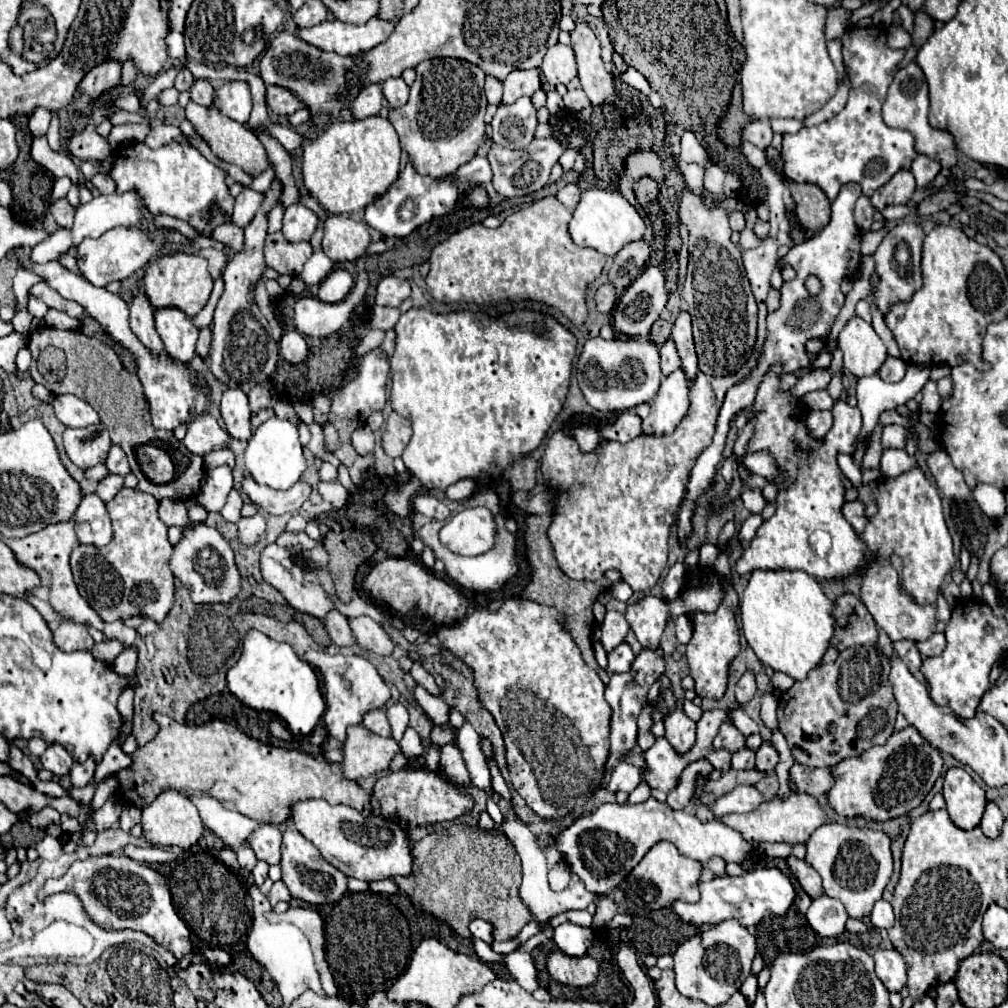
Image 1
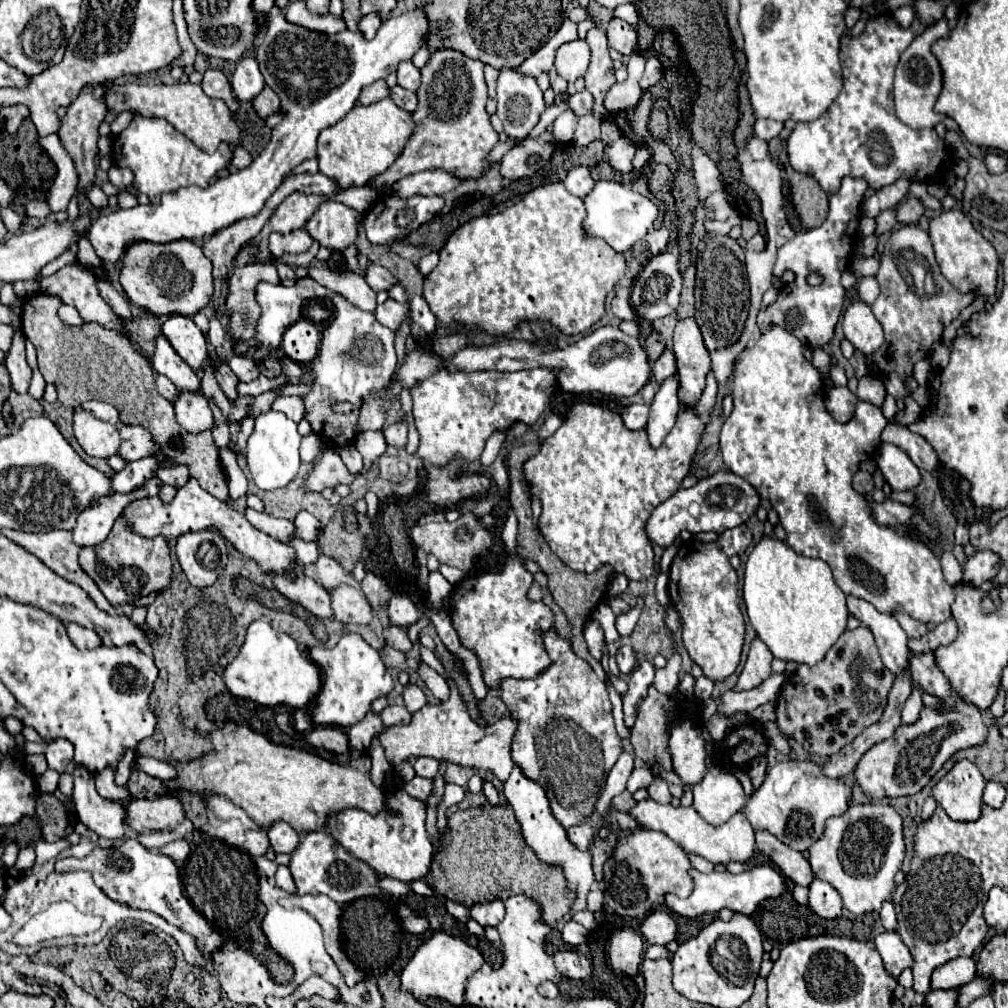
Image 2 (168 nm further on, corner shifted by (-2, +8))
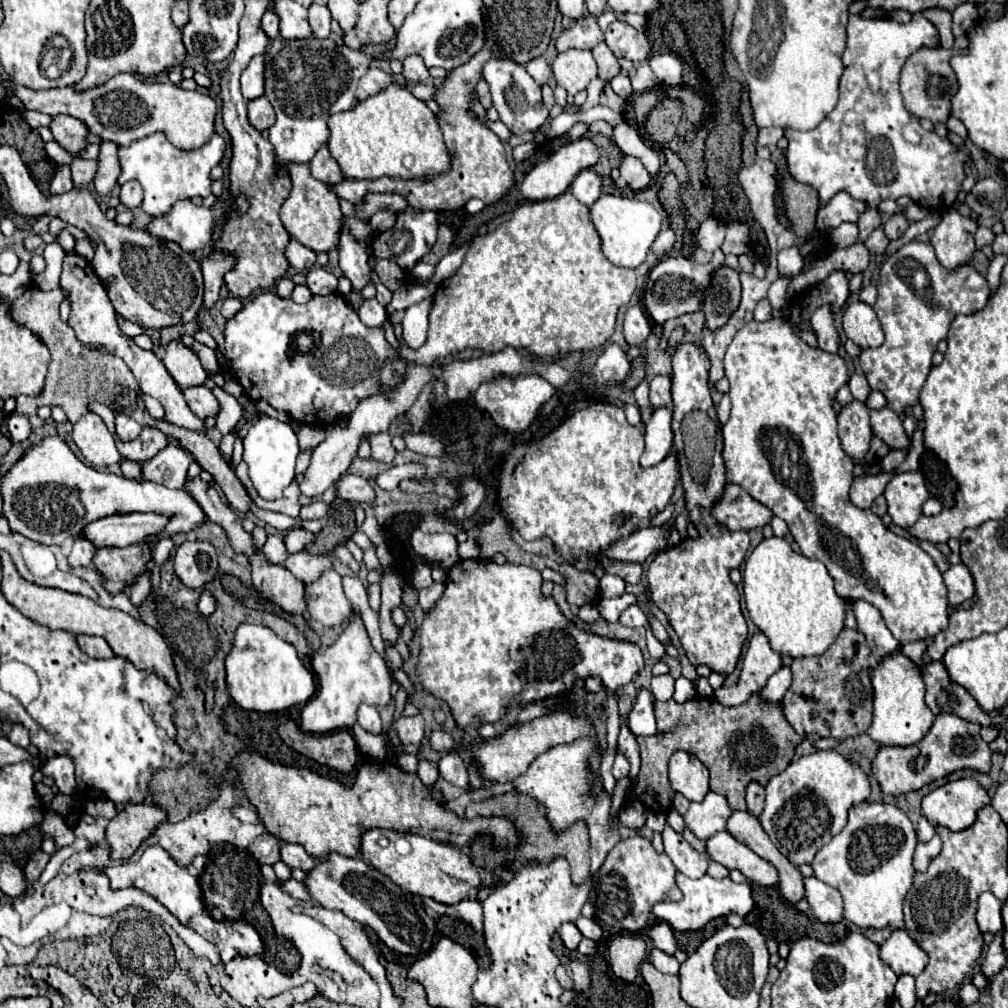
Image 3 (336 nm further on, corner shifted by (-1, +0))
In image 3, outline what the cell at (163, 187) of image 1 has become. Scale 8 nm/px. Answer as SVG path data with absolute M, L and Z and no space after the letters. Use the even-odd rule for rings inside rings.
M153 133L149 137L133 141L129 147L119 147L119 163L121 163L119 185L127 183L129 179L139 181L145 191L145 197L141 203L143 211L153 217L161 217L161 215L167 215L175 205L175 201L179 199L211 195L209 173L215 165L219 165L223 151L225 151L225 141L217 133L213 133L203 147L191 149L191 151L177 149L167 141L163 133Z

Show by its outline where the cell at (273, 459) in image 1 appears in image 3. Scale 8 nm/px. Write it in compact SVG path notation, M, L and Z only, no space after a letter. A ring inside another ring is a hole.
M259 417L243 437L243 461L249 467L249 479L257 493L263 499L279 499L283 495L283 489L295 479L295 459L299 455L299 445L297 445L297 435L293 433L289 423L281 423L279 419L273 417Z

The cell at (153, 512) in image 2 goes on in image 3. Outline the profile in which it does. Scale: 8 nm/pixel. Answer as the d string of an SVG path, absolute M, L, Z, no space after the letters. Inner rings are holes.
M131 513L131 517L103 517L83 527L81 537L89 539L97 549L127 547L143 543L147 533L163 529L163 517L155 513Z

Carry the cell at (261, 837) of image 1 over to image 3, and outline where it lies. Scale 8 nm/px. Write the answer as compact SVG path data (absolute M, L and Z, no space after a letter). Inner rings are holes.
M283 843L281 857L283 857L283 863L287 863L289 867L297 867L303 871L311 871L315 867L315 859L307 855L307 851L301 845L295 845L295 843Z

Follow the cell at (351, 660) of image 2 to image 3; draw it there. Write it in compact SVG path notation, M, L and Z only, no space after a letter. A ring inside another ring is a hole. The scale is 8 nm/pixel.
M353 613L347 629L323 653L313 655L313 671L319 679L317 693L309 699L301 713L301 727L307 733L329 733L335 729L351 729L357 721L357 707L363 703L385 707L391 699L391 677L383 657L375 651L359 613Z

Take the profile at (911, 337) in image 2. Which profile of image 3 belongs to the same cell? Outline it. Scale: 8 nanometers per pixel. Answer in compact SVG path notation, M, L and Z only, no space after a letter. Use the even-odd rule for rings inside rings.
M911 241L911 243L903 245L899 251L895 251L891 257L887 257L887 261L883 263L881 273L879 273L877 289L879 289L879 297L877 297L877 303L873 305L873 309L879 315L879 321L883 325L885 343L879 349L861 351L861 357L859 357L861 369L867 375L871 389L881 391L887 397L889 407L895 413L903 413L905 409L911 409L915 403L919 403L919 391L923 387L927 373L931 371L931 357L937 349L937 343L947 337L947 329L949 329L951 321L959 313L969 315L969 313L981 311L985 307L987 299L991 297L991 289L989 289L987 279L973 265L961 265L955 271L945 269L937 261L933 245L923 243L923 241Z

